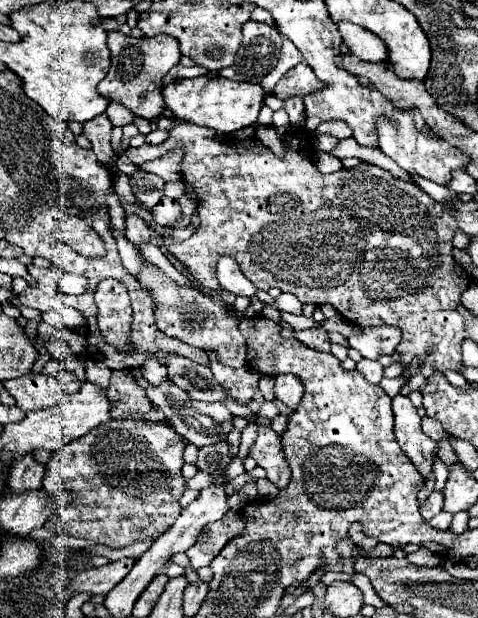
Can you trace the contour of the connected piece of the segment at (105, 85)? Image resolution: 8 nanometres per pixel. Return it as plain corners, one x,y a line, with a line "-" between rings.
120,31
108,33
108,47
112,51
112,65
108,75
100,81
98,91
112,101
122,103
138,117
144,119
158,119
166,111
166,103
162,97
162,81
164,75
180,63
180,49
174,37
170,35
156,35
156,37
128,37

